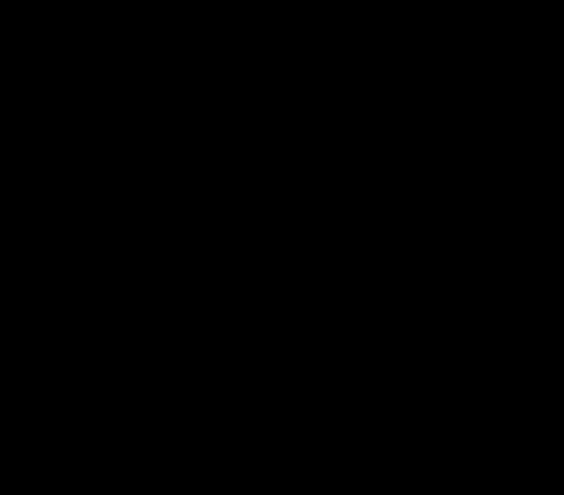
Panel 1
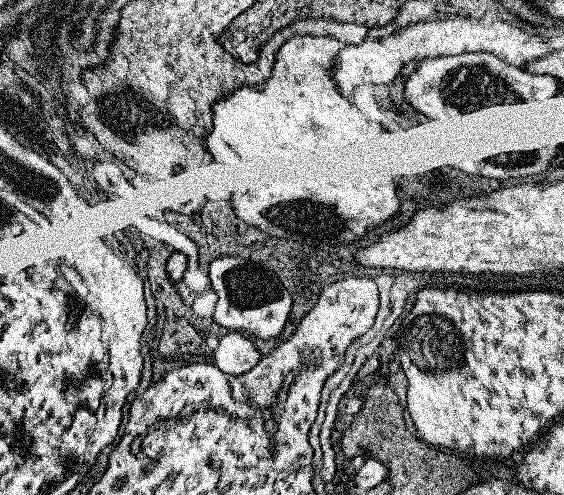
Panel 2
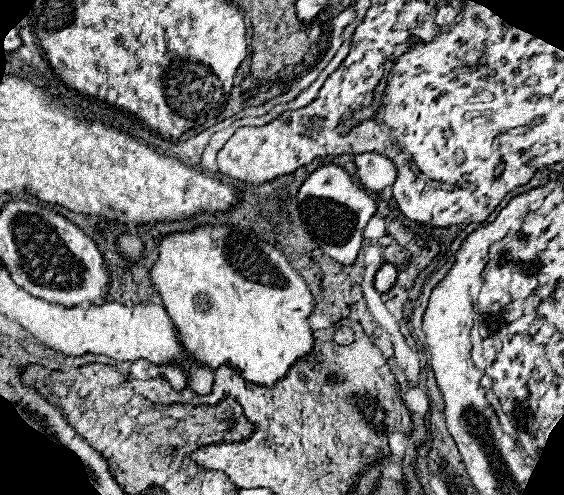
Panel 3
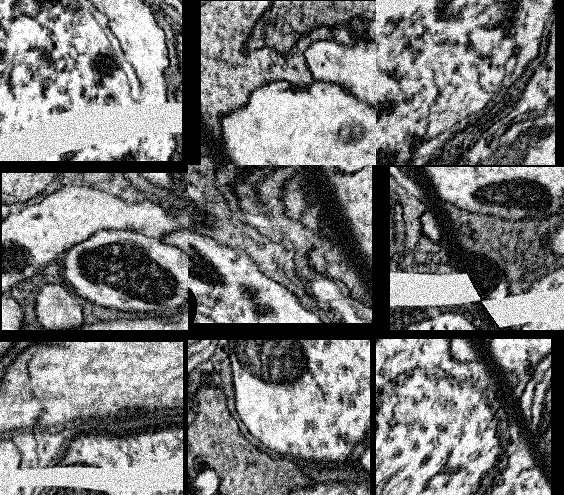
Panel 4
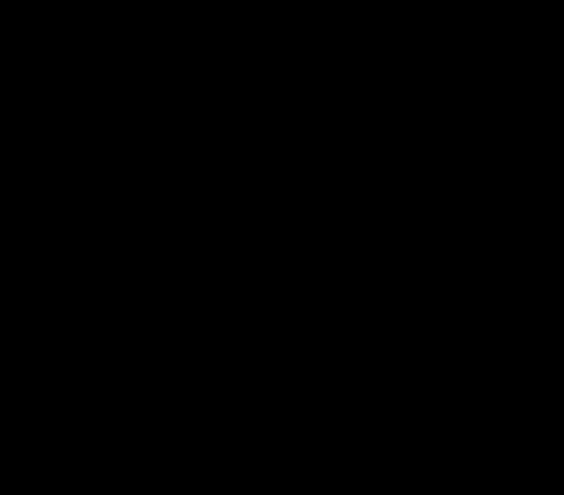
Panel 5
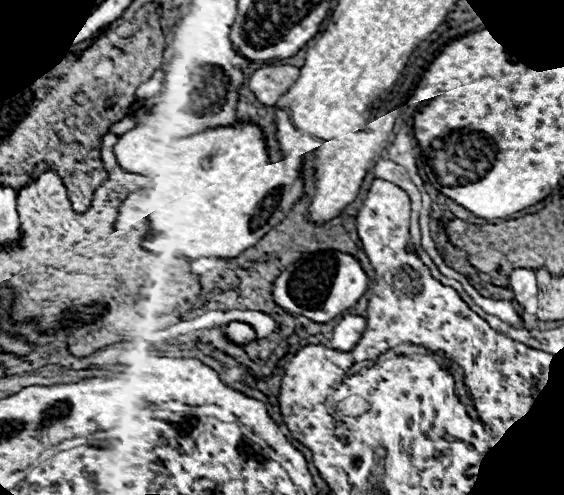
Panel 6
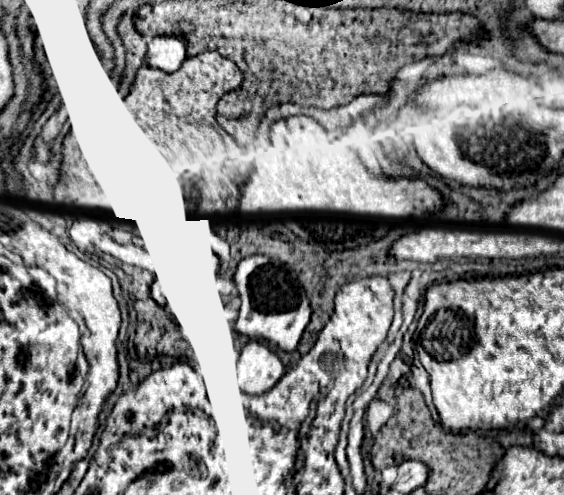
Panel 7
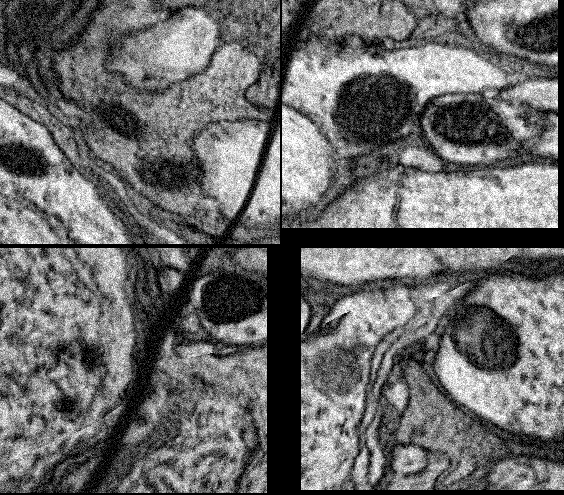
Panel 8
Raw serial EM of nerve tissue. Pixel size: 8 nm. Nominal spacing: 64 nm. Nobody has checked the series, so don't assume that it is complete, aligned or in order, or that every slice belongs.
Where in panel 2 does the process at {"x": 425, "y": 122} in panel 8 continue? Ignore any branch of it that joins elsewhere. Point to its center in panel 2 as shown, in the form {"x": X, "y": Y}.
{"x": 479, "y": 94}

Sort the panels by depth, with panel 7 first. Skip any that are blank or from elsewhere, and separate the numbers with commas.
7, 2, 3, 4, 6, 8

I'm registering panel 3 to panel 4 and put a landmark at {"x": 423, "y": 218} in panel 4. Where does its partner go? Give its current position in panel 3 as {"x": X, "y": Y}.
{"x": 395, "y": 291}

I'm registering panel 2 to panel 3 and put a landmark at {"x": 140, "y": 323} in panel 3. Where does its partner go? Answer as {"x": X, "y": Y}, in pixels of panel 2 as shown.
{"x": 358, "y": 77}

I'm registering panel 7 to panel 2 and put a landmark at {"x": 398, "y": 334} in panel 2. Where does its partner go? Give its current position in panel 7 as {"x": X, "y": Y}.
{"x": 412, "y": 333}

